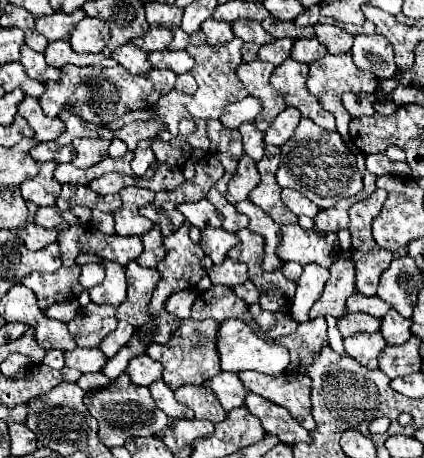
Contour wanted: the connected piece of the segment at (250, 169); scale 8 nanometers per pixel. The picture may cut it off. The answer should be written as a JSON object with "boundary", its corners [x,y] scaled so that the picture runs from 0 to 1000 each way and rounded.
{"boundary":[[[571,341],[571,349],[561,354],[561,371],[557,380],[542,389],[538,397],[538,424],[533,437],[542,445],[557,445],[566,437],[580,437],[590,415],[613,397],[613,380],[604,371],[604,354],[590,341]]]}

